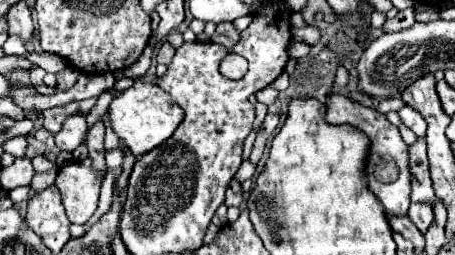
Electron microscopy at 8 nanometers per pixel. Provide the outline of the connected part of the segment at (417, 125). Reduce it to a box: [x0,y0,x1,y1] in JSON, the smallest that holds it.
[399,105,427,137]

